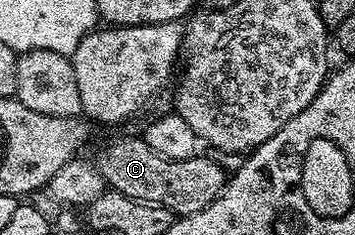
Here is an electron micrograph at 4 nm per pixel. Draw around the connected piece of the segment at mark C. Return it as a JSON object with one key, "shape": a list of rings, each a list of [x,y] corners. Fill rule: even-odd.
{"shape":[[[141,136],[134,138],[118,138],[110,142],[96,157],[96,165],[107,187],[137,202],[151,202],[172,211],[176,216],[185,216],[200,212],[204,207],[218,198],[220,191],[226,187],[227,171],[222,171],[210,158],[162,158],[156,153]]]}

